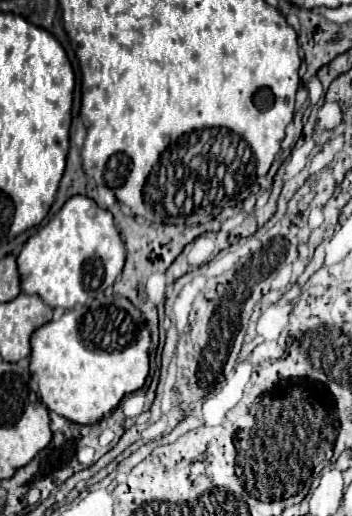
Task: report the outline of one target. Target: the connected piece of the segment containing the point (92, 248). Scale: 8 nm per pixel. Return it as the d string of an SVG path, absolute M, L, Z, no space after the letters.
M85 195L71 197L45 227L41 227L35 235L31 235L25 241L17 257L21 291L27 295L33 293L39 295L49 307L63 307L63 309L73 309L75 305L83 305L89 299L93 299L99 291L111 287L117 275L123 271L123 263L125 263L125 247L115 227L113 215L107 209L101 209L93 199Z

